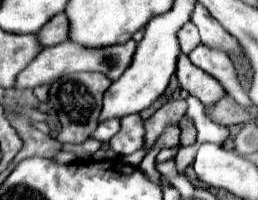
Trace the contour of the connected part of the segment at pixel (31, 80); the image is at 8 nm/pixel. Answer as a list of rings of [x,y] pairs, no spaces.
[[[128,40],[126,44],[116,44],[116,46],[104,46],[104,48],[86,48],[76,42],[62,42],[50,48],[42,48],[40,54],[18,74],[16,88],[36,88],[38,84],[52,84],[56,78],[70,74],[70,72],[102,72],[108,76],[112,82],[122,76],[122,72],[130,66],[132,56],[136,50],[136,42]]]

